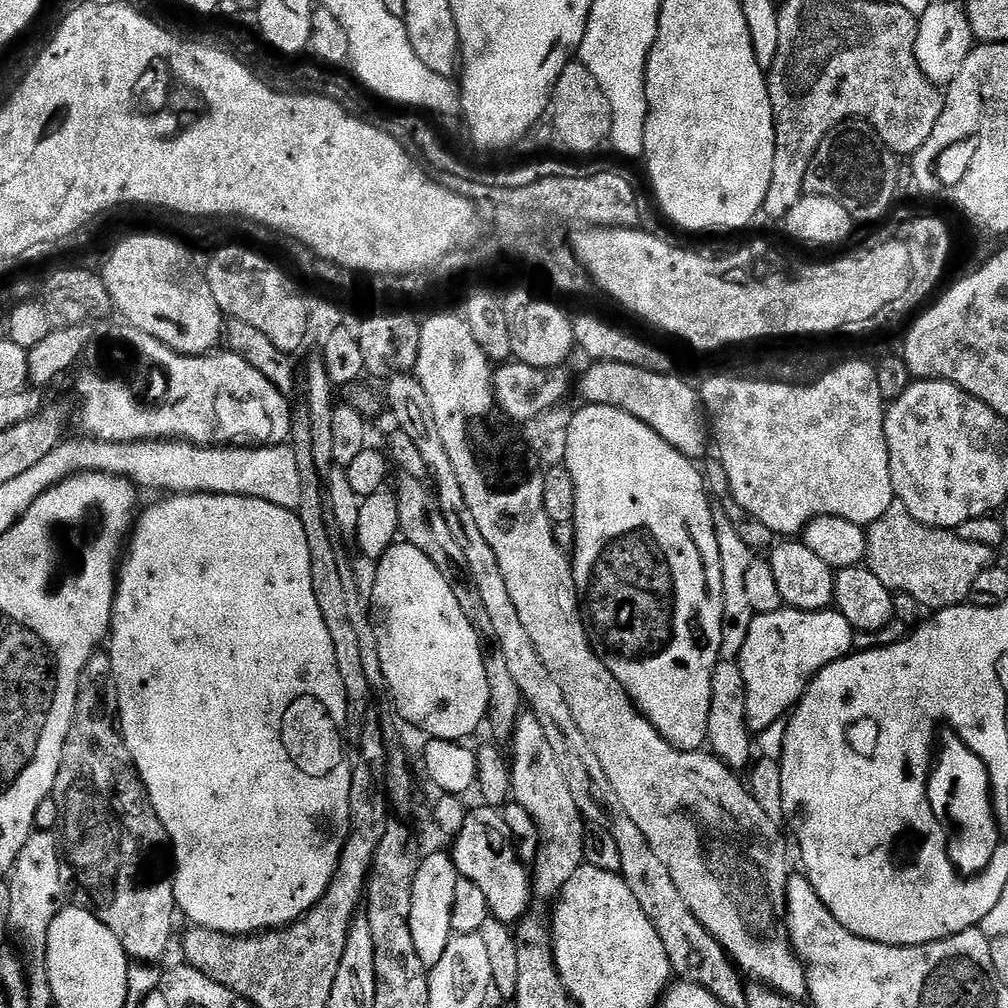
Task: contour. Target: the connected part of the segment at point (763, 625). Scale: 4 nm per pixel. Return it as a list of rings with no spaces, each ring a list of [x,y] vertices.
[[[785,606],[776,612],[761,612],[753,615],[738,661],[742,678],[746,678],[746,722],[753,733],[764,732],[774,722],[787,717],[803,698],[804,691],[808,689],[812,679],[823,668],[853,651],[852,636],[854,637],[852,624],[839,610],[803,612],[800,608]]]

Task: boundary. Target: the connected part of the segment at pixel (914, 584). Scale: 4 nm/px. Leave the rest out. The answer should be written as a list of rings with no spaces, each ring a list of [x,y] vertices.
[[[894,502],[882,518],[867,525],[868,554],[866,566],[893,593],[914,595],[934,610],[953,608],[969,599],[974,582],[982,570],[993,567],[994,548],[963,541],[955,531],[931,528],[915,520],[906,506]]]

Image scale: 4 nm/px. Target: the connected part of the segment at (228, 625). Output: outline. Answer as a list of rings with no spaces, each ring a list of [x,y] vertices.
[[[186,492],[164,499],[168,500],[139,513],[130,536],[130,547],[118,568],[110,633],[112,675],[116,677],[120,695],[118,723],[128,748],[134,754],[136,769],[150,802],[162,826],[166,826],[166,834],[172,839],[177,909],[183,915],[185,912],[195,927],[231,936],[279,930],[304,919],[323,899],[336,879],[344,847],[352,835],[354,756],[352,758],[348,753],[348,740],[344,737],[350,711],[343,676],[335,657],[335,644],[315,597],[310,542],[299,515],[293,509],[274,506],[274,502],[262,498]]]

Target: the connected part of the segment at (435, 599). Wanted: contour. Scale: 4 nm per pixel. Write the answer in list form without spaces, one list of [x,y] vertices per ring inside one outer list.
[[[396,542],[388,548],[376,564],[376,584],[373,586],[374,616],[378,621],[377,638],[378,638],[378,654],[382,658],[382,670],[386,674],[386,682],[388,690],[392,694],[393,700],[396,702],[396,710],[400,713],[405,721],[408,720],[416,728],[421,728],[427,735],[432,738],[453,740],[464,742],[467,736],[472,736],[480,728],[480,723],[488,720],[488,707],[490,706],[490,682],[486,674],[485,649],[480,649],[482,637],[476,628],[470,622],[470,618],[462,610],[462,606],[456,597],[456,589],[441,574],[438,566],[434,566],[434,562],[430,562],[430,558],[426,558],[426,554],[422,554],[422,550],[418,550],[418,546],[407,542]]]

